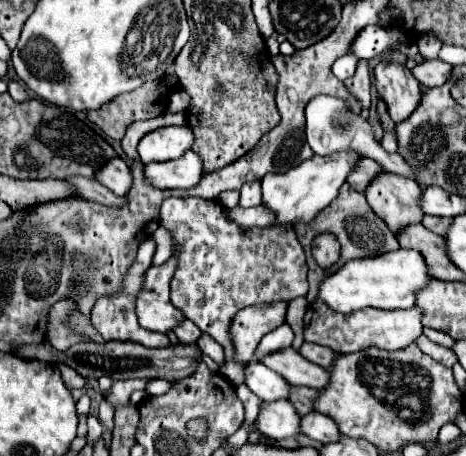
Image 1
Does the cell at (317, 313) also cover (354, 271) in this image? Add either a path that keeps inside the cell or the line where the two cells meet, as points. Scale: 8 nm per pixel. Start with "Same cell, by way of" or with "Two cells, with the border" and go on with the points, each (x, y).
Two cells, with the border (316, 301), (318, 303), (325, 303), (326, 307), (330, 308), (330, 311), (335, 311), (342, 315), (349, 315), (365, 308), (393, 310)

